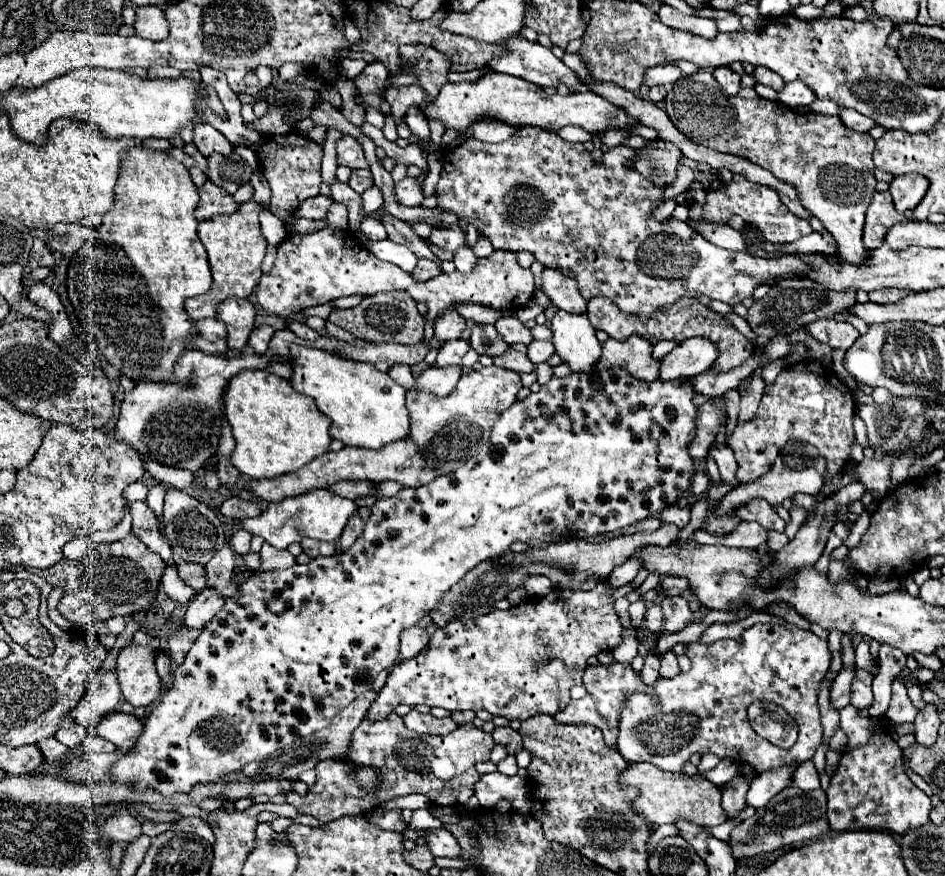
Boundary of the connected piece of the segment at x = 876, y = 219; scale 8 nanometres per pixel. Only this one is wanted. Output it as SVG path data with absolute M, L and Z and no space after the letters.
M876 191L872 203L866 211L866 225L864 225L864 245L868 249L876 249L882 245L886 229L910 221L910 213L898 213L894 209L892 197L888 191Z

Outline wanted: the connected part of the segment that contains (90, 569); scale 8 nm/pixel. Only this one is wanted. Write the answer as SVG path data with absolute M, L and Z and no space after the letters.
M130 531L130 535L122 541L100 543L96 549L86 553L86 557L78 561L62 559L48 569L40 569L38 575L50 585L60 585L66 591L56 607L62 617L76 625L92 627L98 621L106 621L116 615L132 617L148 611L156 601L158 583L164 575L164 569L164 559L146 547L134 535L134 531Z

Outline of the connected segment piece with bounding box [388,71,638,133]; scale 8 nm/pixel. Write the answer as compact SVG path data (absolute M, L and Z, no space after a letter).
M488 71L486 75L478 77L476 81L446 83L434 101L428 101L426 91L422 91L422 87L418 87L418 85L390 87L388 103L390 103L392 119L396 125L404 123L408 109L416 107L426 115L426 119L440 119L446 129L454 129L458 133L468 131L468 127L472 127L476 121L482 121L482 119L502 121L512 127L532 125L532 127L542 127L546 131L558 131L566 125L576 125L576 127L582 127L582 129L594 131L594 133L602 133L608 127L626 129L630 125L638 125L638 121L628 117L624 113L624 109L612 105L610 101L606 101L604 97L600 97L592 91L570 93L566 97L562 97L558 93L546 95L544 89L534 83L528 83L524 79L518 79L518 77L512 77L506 73L496 73L496 71Z

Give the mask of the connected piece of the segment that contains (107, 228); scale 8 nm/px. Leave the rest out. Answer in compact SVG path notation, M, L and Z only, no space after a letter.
M132 147L128 155L122 155L114 207L104 215L98 237L82 245L68 265L68 297L80 327L96 335L102 357L132 381L172 381L174 363L190 349L190 339L198 335L198 327L186 313L184 301L210 291L212 271L206 249L196 235L196 205L198 191L182 163L166 157L162 151Z

